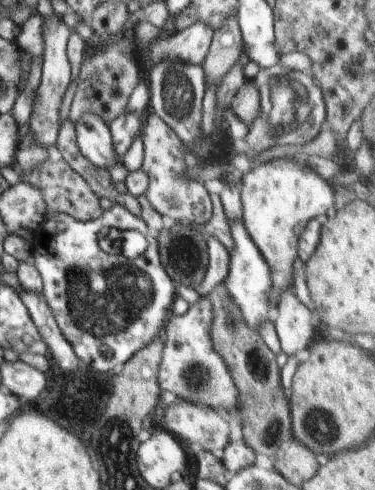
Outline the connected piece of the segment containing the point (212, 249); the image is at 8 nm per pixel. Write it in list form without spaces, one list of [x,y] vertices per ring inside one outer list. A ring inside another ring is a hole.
[[[206,236],[207,250],[209,254],[209,266],[205,272],[205,278],[198,286],[199,296],[205,298],[207,294],[224,282],[229,272],[229,250],[215,236]]]

